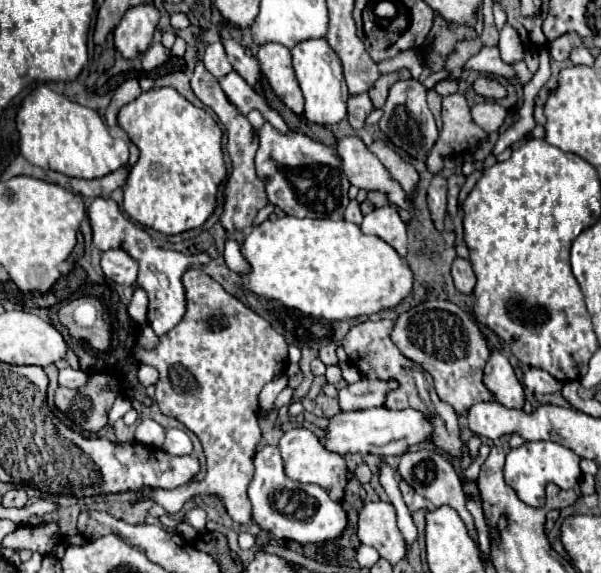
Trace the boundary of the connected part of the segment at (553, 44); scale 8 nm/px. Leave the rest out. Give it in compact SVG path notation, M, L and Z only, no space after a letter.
M568 33L568 35L562 35L560 39L554 39L548 43L548 51L550 51L550 57L554 61L564 61L570 57L570 51L574 47L582 47L582 39L576 35L576 33Z

